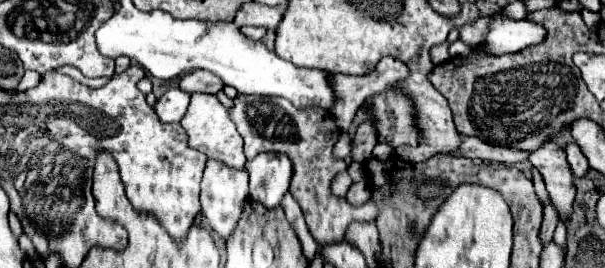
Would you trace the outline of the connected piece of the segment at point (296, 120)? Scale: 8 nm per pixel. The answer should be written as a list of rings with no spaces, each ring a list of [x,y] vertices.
[[[242,94],[234,98],[234,106],[228,112],[230,120],[234,120],[240,136],[244,138],[244,154],[248,160],[262,152],[278,152],[290,156],[290,162],[294,164],[290,194],[298,200],[306,224],[316,242],[320,244],[342,242],[350,222],[376,218],[376,206],[372,202],[366,202],[364,206],[356,208],[348,204],[344,198],[338,198],[330,192],[330,180],[348,166],[344,160],[332,156],[332,148],[340,138],[340,130],[328,112],[314,108],[308,114],[294,108],[284,98],[242,96]]]

